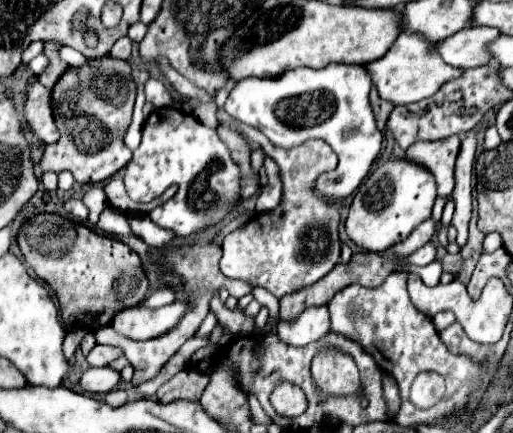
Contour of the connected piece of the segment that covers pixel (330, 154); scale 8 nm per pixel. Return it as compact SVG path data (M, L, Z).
M223 110L217 112L217 118L219 122L235 126L249 142L261 146L267 152L267 156L271 156L277 162L283 174L285 190L283 200L275 210L267 214L257 214L253 222L249 222L243 230L235 230L229 236L225 236L221 272L227 278L239 278L253 286L261 286L277 298L293 294L317 282L337 264L341 242L337 236L337 206L317 196L313 190L313 182L319 174L331 172L337 166L337 154L323 140L307 140L303 146L297 146L293 150L279 150L261 132L229 118Z

